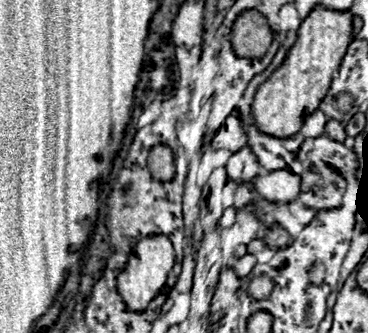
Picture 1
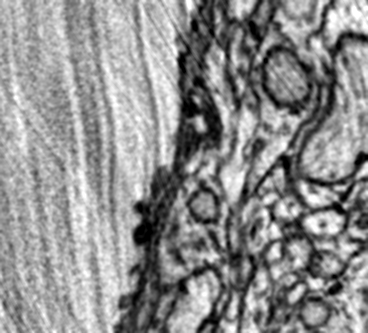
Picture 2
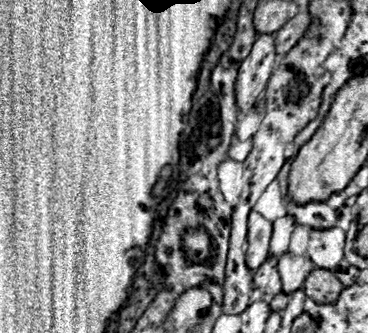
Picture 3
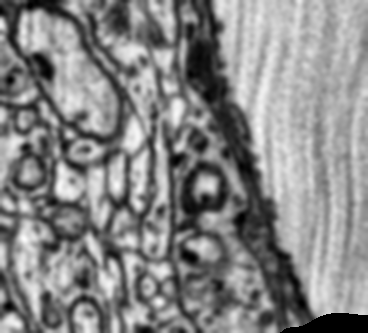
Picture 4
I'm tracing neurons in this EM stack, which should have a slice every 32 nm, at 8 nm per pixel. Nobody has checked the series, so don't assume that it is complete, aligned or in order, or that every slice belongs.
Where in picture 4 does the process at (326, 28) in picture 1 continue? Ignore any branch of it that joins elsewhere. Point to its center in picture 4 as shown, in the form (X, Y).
(73, 84)

